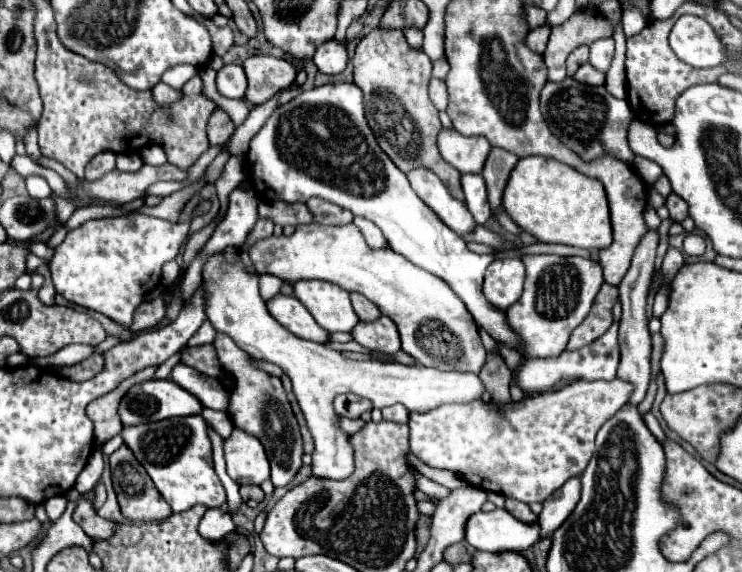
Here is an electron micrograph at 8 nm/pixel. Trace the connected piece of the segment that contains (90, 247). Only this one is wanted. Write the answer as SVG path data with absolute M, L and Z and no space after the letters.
M142 214L84 222L80 228L66 234L50 260L56 292L68 302L100 312L130 330L136 308L144 302L146 294L158 288L162 266L174 260L180 246L186 242L190 222L191 219L172 224Z

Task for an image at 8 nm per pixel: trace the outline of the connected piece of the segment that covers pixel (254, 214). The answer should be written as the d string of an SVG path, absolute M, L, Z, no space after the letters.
M238 186L236 190L230 192L228 198L230 198L230 202L228 202L228 210L226 210L224 222L220 222L220 226L214 230L212 238L202 246L202 250L198 252L198 256L192 260L192 264L188 266L188 270L186 270L186 274L184 274L184 284L182 284L182 298L184 298L184 300L188 300L188 298L192 296L192 292L200 286L200 282L202 282L202 268L204 268L204 264L208 262L208 258L210 258L212 254L224 250L226 246L236 246L236 248L240 248L240 246L244 244L248 232L252 230L252 226L254 226L256 220L258 220L258 210L256 210L256 208L258 208L258 196L256 196L256 192L246 192L244 188Z

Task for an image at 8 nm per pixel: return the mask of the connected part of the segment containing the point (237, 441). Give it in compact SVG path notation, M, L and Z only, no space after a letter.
M236 428L224 442L224 454L228 474L236 484L260 486L262 482L270 480L268 458L258 438Z

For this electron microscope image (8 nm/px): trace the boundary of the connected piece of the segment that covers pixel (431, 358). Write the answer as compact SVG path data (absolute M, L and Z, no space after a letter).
M300 224L292 236L258 240L250 248L250 258L258 274L274 274L288 282L318 278L334 282L348 292L364 294L384 316L394 320L402 338L402 350L422 366L478 374L486 360L476 322L454 290L442 278L420 270L392 248L372 250L354 224Z

